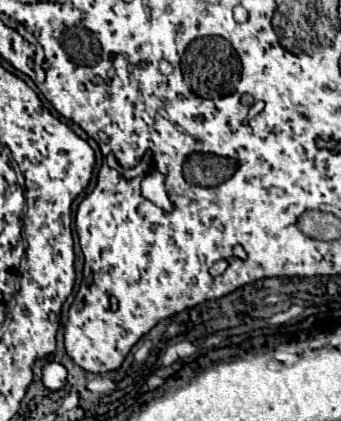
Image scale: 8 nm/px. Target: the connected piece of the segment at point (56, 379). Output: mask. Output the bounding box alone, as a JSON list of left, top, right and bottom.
[42,362,66,390]

